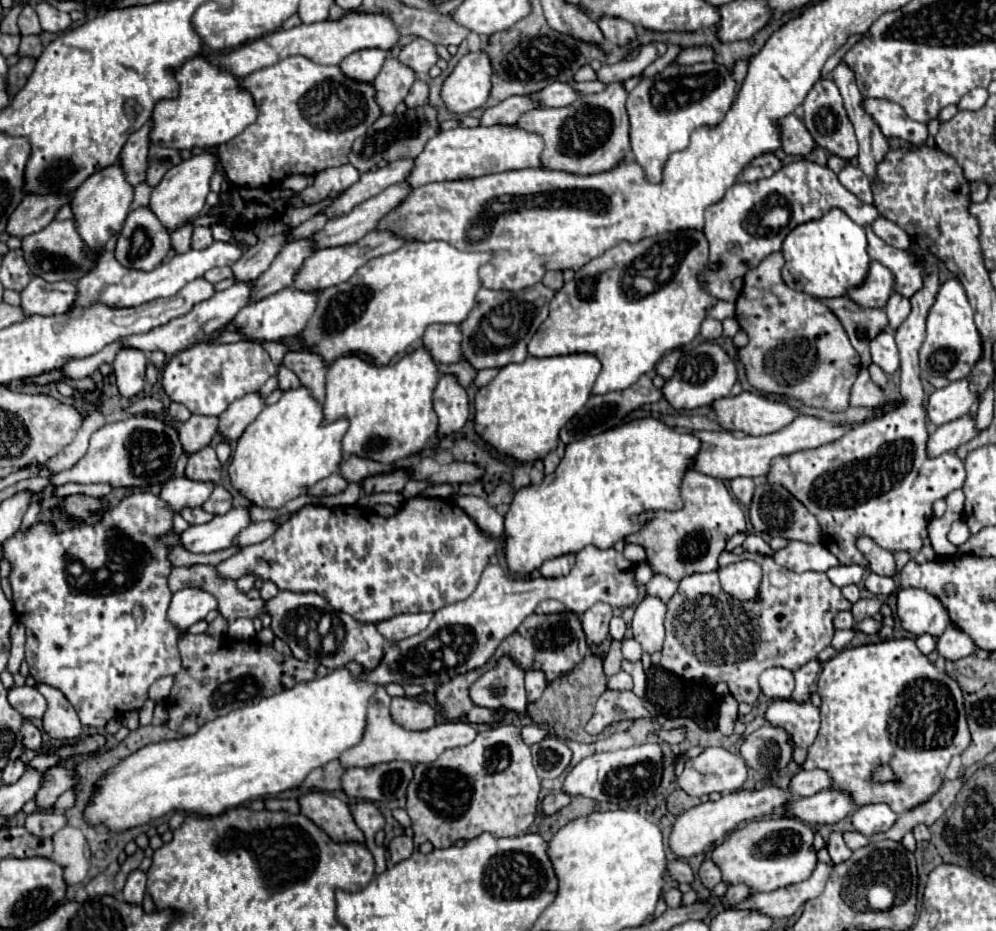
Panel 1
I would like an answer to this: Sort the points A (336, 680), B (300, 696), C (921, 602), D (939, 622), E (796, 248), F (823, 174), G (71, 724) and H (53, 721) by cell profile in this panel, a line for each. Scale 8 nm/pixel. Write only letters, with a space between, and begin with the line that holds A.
A B
C D
E
F
G H

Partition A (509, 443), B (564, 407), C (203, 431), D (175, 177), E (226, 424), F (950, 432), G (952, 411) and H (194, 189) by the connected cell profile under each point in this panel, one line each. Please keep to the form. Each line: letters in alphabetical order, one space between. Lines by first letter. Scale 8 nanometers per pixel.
A B
C
D H
E
F
G

